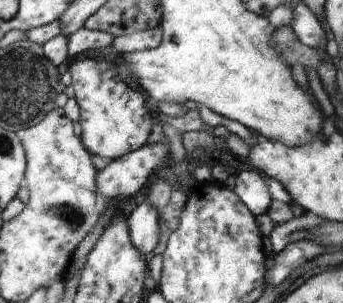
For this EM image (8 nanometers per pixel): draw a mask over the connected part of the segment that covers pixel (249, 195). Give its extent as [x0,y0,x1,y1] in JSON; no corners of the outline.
[234,171,272,216]

